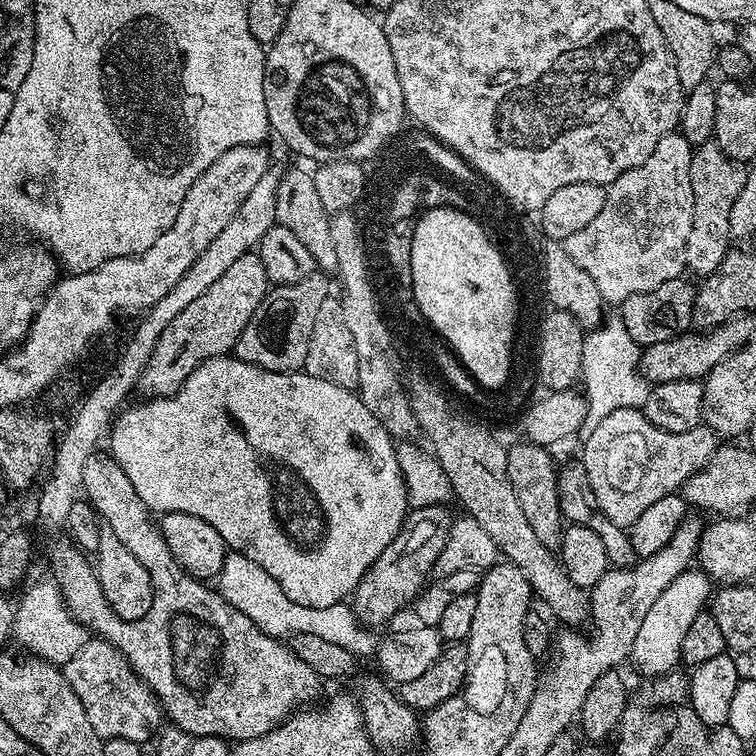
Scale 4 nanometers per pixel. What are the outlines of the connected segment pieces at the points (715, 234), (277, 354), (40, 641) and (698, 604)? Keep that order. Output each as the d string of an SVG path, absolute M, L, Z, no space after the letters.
M714 142L695 145L690 158L690 190L694 190L694 218L690 222L690 238L686 238L686 268L697 278L710 275L730 251L730 210L742 194L748 168L731 160Z
M317 270L302 278L302 282L269 287L258 310L254 310L250 322L246 322L246 330L242 330L238 338L234 349L236 359L271 372L303 369L310 350L310 330L314 330L314 314L318 314L318 306L330 296L328 280L325 273Z
M51 579L30 584L23 589L24 597L15 605L11 635L24 647L21 649L25 653L37 656L39 660L63 666L70 662L70 658L74 658L74 654L78 654L78 650L82 650L82 646L86 646L90 638L89 629L79 624L70 614L67 604L64 603L64 593L54 586Z
M689 570L678 574L662 594L650 606L650 611L646 613L646 619L642 621L642 626L638 630L638 635L634 638L630 664L633 664L642 675L647 678L665 676L668 672L677 671L681 663L680 647L682 637L686 635L686 630L690 627L690 622L698 618L698 614L705 611L710 597L714 592L714 584L707 573L701 570Z

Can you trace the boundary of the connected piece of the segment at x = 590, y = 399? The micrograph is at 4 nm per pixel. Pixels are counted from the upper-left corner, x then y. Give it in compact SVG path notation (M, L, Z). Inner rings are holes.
M619 318L605 319L600 327L591 329L585 335L582 346L582 366L580 367L582 385L584 384L582 393L588 404L583 426L585 433L592 432L594 426L598 426L598 422L602 422L602 418L606 418L606 414L614 414L614 410L622 410L623 408L643 409L650 385L638 371L641 351L641 345L635 344L630 338L630 334L626 334L626 328Z

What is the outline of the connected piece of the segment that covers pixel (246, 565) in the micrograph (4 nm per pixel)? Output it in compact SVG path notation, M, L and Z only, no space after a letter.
M229 551L225 555L218 583L220 583L218 585L220 597L234 610L250 618L250 622L254 622L256 627L268 636L326 638L326 642L338 642L342 650L350 650L357 658L375 657L378 643L377 633L359 624L347 603L341 602L325 608L298 606L298 602L286 598L282 586L278 586L278 582L274 582L274 578L270 578L270 574L266 574L266 570L258 566L258 562L250 562L250 558L246 558L240 552Z

